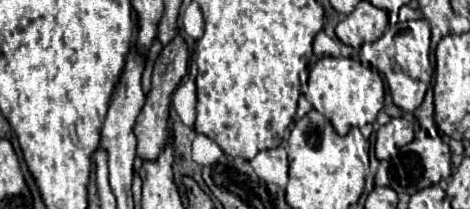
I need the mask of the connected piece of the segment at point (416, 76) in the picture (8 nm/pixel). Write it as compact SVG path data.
M417 19L397 23L389 27L381 39L361 46L362 64L379 71L385 77L393 103L403 111L415 111L423 103L425 91L431 86L434 68L429 61L429 37L431 37L429 23L425 19Z

